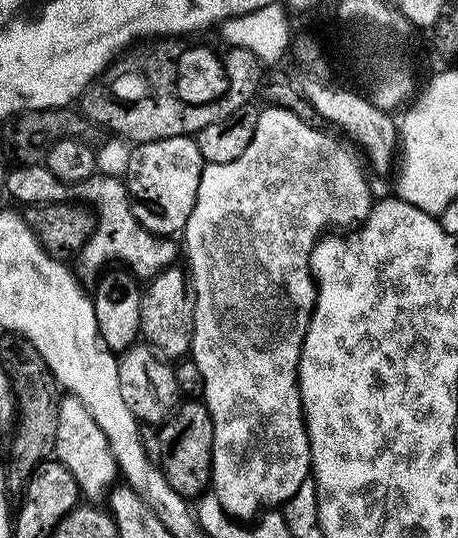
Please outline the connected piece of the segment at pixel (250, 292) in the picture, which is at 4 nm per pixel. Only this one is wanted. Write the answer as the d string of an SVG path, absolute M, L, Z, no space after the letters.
M268 104L265 107L260 110L258 128L254 128L254 136L246 152L242 152L238 160L230 160L230 164L205 165L198 184L198 196L194 200L194 212L190 212L190 220L186 220L182 231L182 250L183 253L184 250L188 253L187 269L190 271L195 300L190 358L198 366L203 378L202 400L210 412L214 432L210 490L218 497L218 502L228 515L243 522L255 519L265 509L284 505L296 494L302 482L309 479L309 436L305 430L304 409L301 407L300 386L297 384L297 364L300 362L301 346L305 340L312 308L316 303L316 282L312 279L310 252L329 228L352 225L355 227L365 222L374 205L372 190L364 180L364 172L346 147L339 146L330 135L323 134L323 129L306 124L302 118L282 105Z

